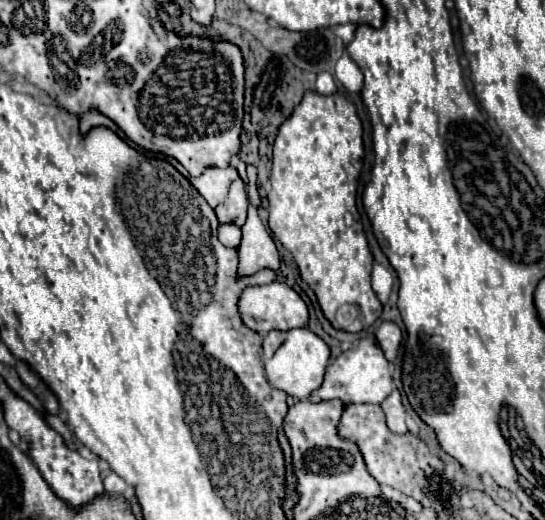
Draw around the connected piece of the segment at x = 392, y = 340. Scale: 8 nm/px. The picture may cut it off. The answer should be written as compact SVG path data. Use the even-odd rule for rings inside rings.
M385 321L381 323L381 327L375 331L375 337L377 337L377 343L381 345L387 361L395 361L397 359L397 353L399 353L399 345L401 345L401 329L391 323L391 321Z

